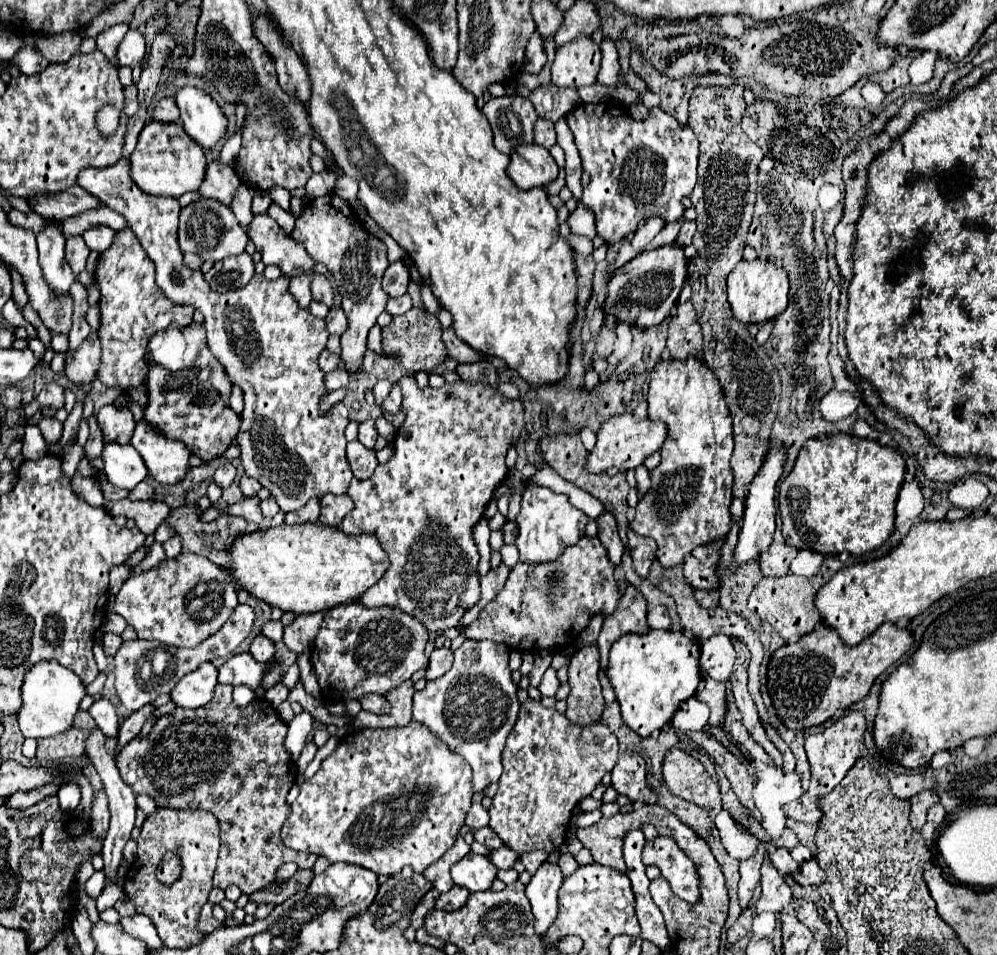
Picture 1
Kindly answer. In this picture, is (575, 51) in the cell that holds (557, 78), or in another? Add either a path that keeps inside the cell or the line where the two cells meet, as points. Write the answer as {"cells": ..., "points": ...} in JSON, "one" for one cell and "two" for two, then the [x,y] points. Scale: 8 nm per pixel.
{"cells":"one","points":[[571,54]]}

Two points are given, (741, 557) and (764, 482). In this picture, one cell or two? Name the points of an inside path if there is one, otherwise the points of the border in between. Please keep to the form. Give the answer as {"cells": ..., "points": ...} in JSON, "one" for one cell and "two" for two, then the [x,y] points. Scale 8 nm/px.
{"cells":"one","points":[[749,530]]}

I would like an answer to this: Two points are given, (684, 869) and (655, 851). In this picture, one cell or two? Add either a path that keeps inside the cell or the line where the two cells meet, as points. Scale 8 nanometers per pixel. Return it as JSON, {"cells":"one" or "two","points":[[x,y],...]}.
{"cells":"one","points":[[664,869]]}

